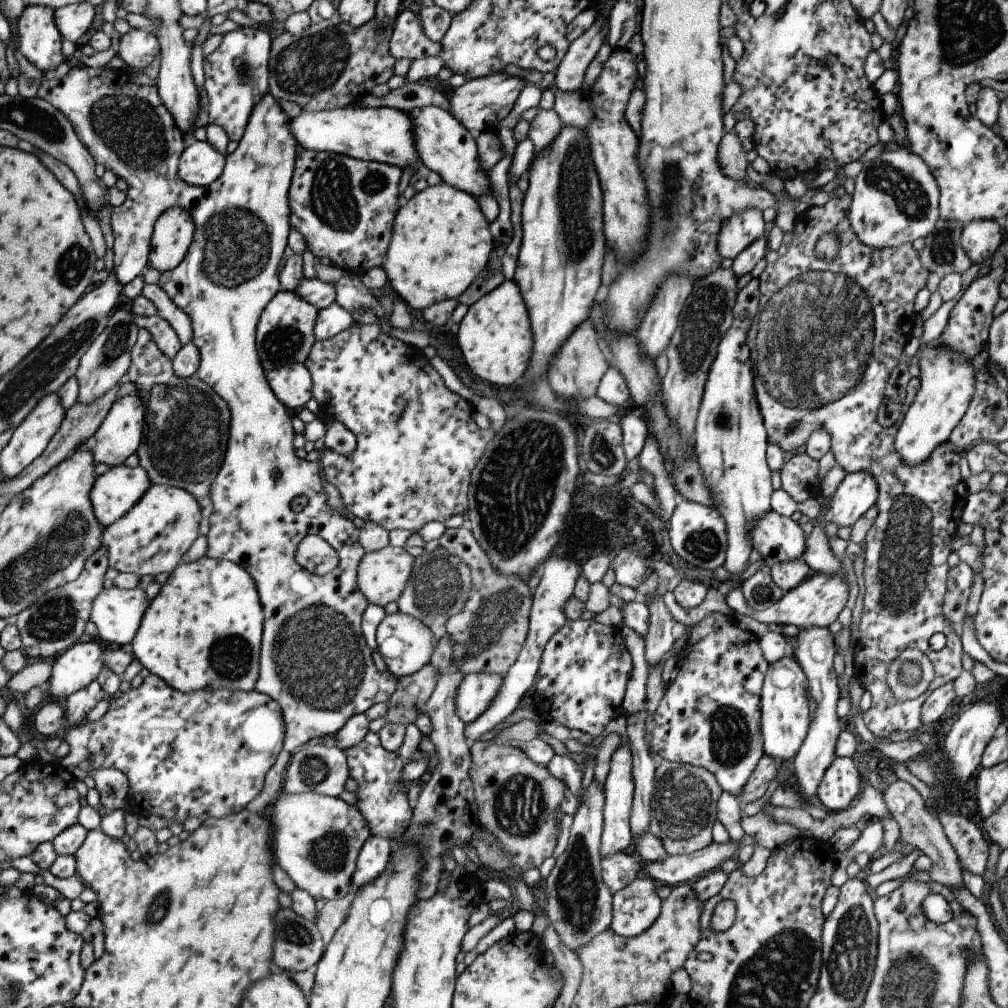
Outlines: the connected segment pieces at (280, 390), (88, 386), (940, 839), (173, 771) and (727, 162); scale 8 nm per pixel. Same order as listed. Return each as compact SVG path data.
M294 363L267 372L270 388L288 408L302 408L312 398L313 382L305 363Z
M115 308L108 319L106 328L95 338L80 359L77 371L79 380L78 401L89 403L103 395L110 387L120 384L130 368L130 355L134 343L137 341L139 326L134 322L133 313L128 310Z
M899 778L883 790L883 799L888 810L895 818L894 820L899 824L900 838L893 851L887 852L876 860L871 860L869 867L871 872L882 872L883 868L890 866L893 862L900 862L905 857L902 848L906 847L907 844L911 844L918 850L922 850L932 860L932 868L929 871L932 882L943 884L950 890L958 885L964 885L958 855L945 835L943 826L931 813L922 795L911 784Z
M151 674L146 677L140 686L130 687L126 692L118 691L113 695L107 712L97 721L87 721L84 719L80 724L71 727L64 727L57 734L58 737L70 747L69 754L64 759L64 765L75 770L80 764L87 760L94 769L113 768L121 770L129 780L129 812L141 816L160 816L168 822L179 822L183 824L188 818L198 818L204 822L208 817L222 818L232 813L240 812L246 808L246 805L253 798L258 798L262 790L266 772L274 766L276 757L283 749L283 740L285 739L285 720L281 706L272 697L258 692L255 688L251 691L230 690L230 689L212 689L205 688L196 692L183 693L172 688L162 678Z
M734 130L726 133L718 145L717 159L726 178L738 181L746 180L748 160L746 151Z

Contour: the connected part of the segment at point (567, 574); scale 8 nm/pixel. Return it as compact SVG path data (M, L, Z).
M552 555L544 562L540 582L533 595L529 616L529 631L519 652L516 662L504 675L502 686L492 704L474 721L465 725L465 737L472 745L485 732L492 730L496 724L510 716L526 692L531 691L540 666L541 656L546 643L568 622L565 615L565 604L573 596L576 581L581 575L581 566L572 557Z

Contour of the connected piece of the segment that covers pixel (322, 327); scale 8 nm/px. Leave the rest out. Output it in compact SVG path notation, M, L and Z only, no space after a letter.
M334 302L318 311L313 328L316 341L325 341L353 325L353 313Z

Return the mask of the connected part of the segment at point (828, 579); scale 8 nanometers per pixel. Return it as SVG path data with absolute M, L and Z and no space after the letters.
M813 572L798 586L783 593L778 602L770 605L766 610L753 610L750 615L744 615L766 624L794 624L799 629L809 629L813 626L828 627L837 620L840 612L844 610L848 592L848 583L840 573L829 575Z

